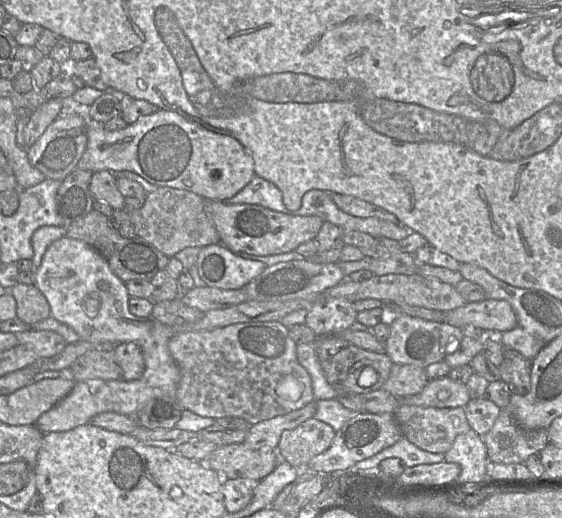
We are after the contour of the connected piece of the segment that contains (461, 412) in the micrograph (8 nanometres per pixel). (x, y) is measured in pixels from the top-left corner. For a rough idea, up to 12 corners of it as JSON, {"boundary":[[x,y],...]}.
{"boundary":[[399,404],[393,415],[418,448],[445,454],[471,429],[464,407]]}

